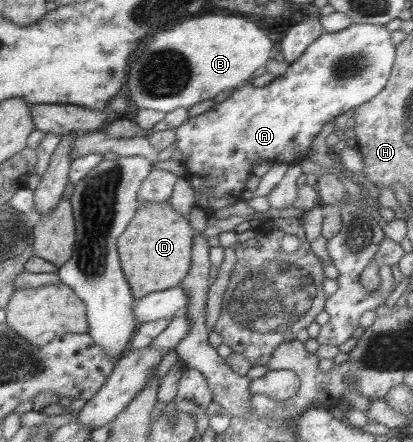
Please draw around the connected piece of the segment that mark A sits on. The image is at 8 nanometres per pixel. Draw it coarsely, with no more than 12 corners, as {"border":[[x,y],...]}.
{"border":[[381,25],[323,31],[176,128],[195,206],[246,198],[385,86]]}

